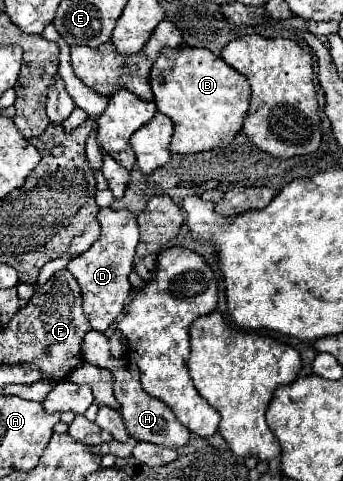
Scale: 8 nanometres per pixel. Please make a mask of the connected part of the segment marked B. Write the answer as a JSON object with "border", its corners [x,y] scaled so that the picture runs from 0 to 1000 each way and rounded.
{"border":[[[557,98],[481,102],[464,114],[440,148],[440,185],[458,227],[510,260],[493,310],[522,322],[662,306],[708,264],[732,202],[726,168],[703,152],[615,106]]]}

